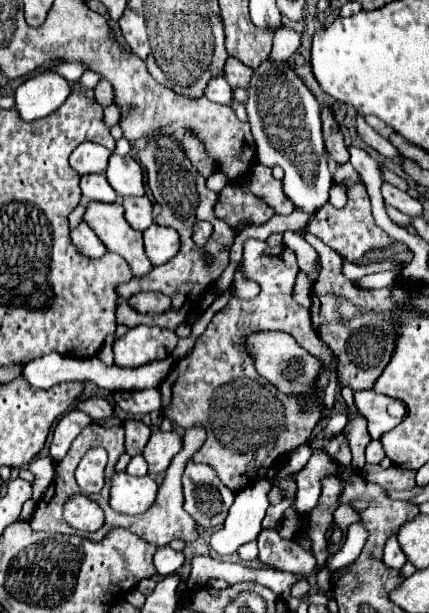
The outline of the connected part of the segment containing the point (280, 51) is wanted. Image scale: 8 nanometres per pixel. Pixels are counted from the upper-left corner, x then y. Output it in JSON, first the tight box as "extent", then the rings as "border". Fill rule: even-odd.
{"extent":[270,26,300,60],"border":[[[284,26],[274,36],[274,46],[270,52],[270,60],[288,60],[296,48],[300,46],[300,32],[294,32],[292,28]]]}

